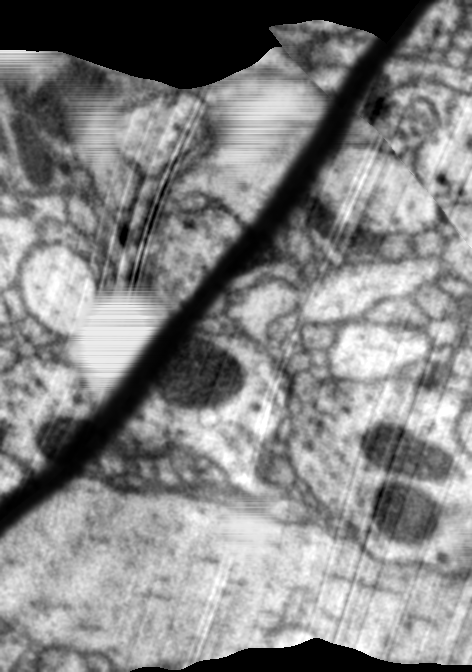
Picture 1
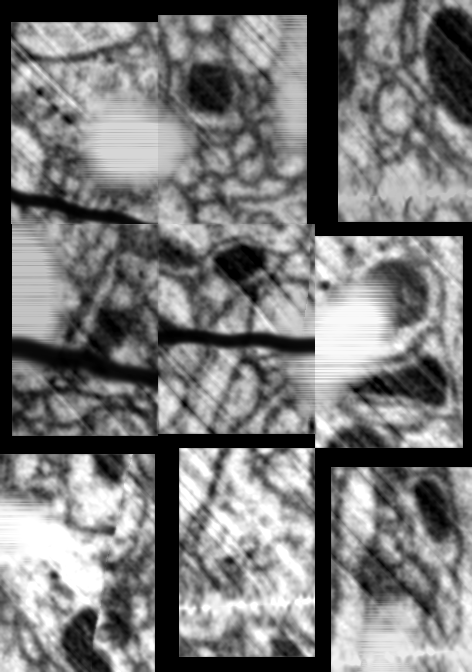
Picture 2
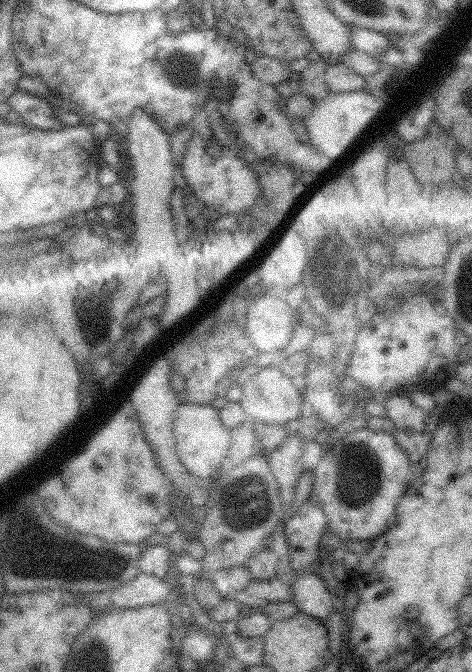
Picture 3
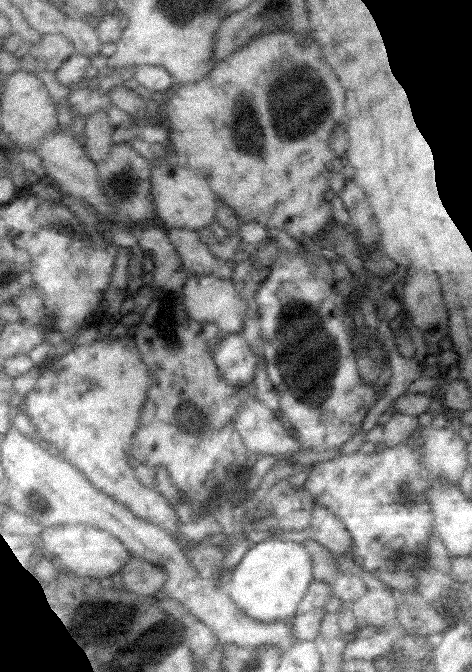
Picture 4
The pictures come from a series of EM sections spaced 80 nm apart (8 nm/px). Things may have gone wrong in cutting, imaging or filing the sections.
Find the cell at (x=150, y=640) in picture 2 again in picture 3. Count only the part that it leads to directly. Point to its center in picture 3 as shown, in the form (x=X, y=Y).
(x=293, y=648)

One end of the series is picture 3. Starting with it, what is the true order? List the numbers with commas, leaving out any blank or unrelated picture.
3, 2, 4, 1

